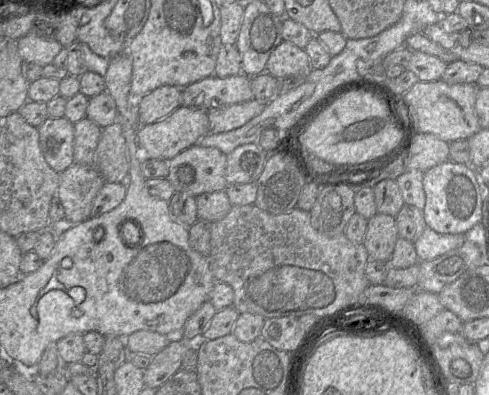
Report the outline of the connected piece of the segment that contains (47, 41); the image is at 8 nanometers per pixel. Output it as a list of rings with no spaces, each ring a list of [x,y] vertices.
[[[28,33],[17,40],[17,49],[23,61],[35,62],[41,66],[53,62],[63,46],[54,38]]]

